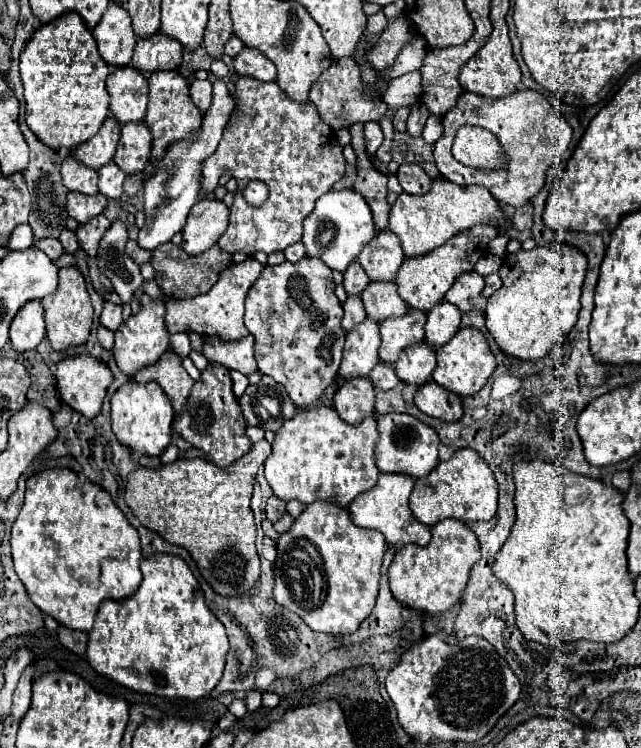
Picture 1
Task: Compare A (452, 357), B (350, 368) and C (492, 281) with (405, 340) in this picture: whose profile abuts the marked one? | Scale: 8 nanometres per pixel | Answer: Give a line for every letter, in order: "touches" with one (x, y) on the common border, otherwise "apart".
A: apart
B: touches (380, 341)
C: apart

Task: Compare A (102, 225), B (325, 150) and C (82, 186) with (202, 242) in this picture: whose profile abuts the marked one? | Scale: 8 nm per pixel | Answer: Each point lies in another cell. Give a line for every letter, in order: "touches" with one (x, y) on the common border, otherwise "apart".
A: apart
B: touches (226, 227)
C: apart

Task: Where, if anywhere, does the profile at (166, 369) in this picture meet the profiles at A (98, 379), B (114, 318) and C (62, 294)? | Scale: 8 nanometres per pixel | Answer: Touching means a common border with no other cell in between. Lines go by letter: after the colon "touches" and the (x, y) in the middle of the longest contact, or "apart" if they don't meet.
A: apart
B: apart
C: apart

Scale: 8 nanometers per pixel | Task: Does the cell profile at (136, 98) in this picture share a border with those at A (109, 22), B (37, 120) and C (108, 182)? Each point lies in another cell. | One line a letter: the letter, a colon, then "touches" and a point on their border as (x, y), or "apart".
A: touches (121, 65)
B: touches (107, 89)
C: apart

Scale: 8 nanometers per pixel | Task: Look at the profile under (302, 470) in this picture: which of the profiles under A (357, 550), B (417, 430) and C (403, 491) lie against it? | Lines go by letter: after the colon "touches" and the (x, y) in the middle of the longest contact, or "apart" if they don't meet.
A: touches (327, 500)
B: touches (375, 445)
C: touches (365, 491)

